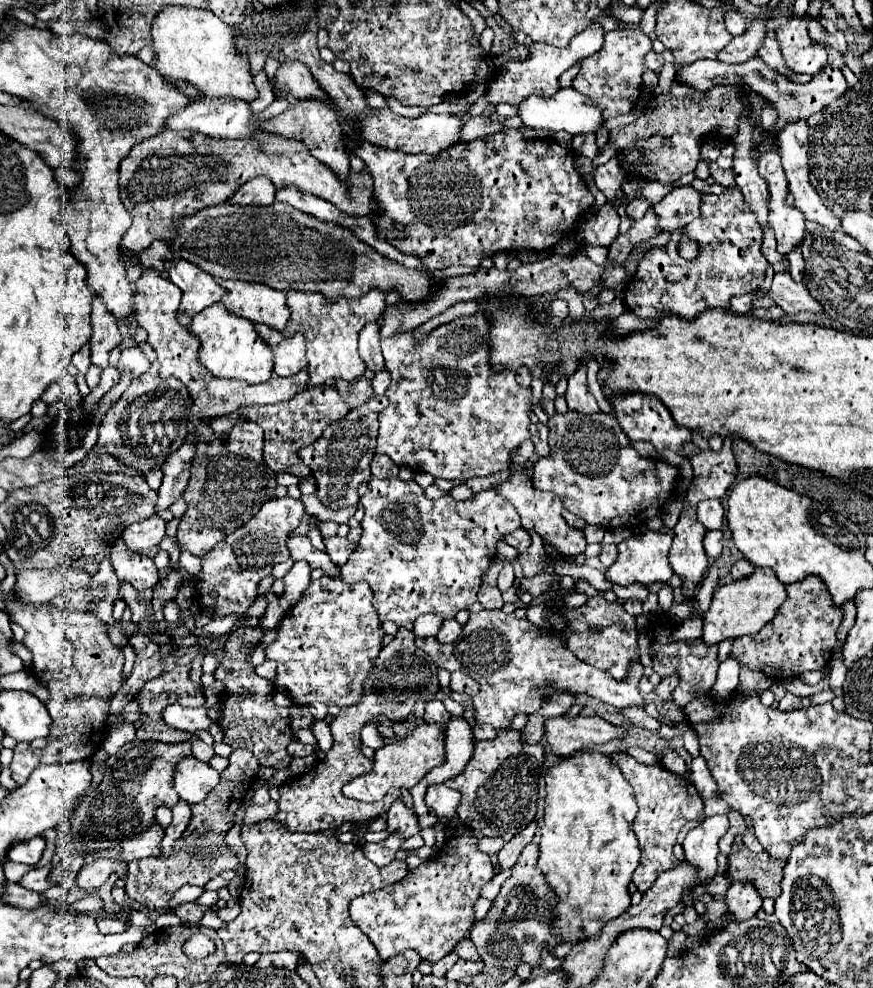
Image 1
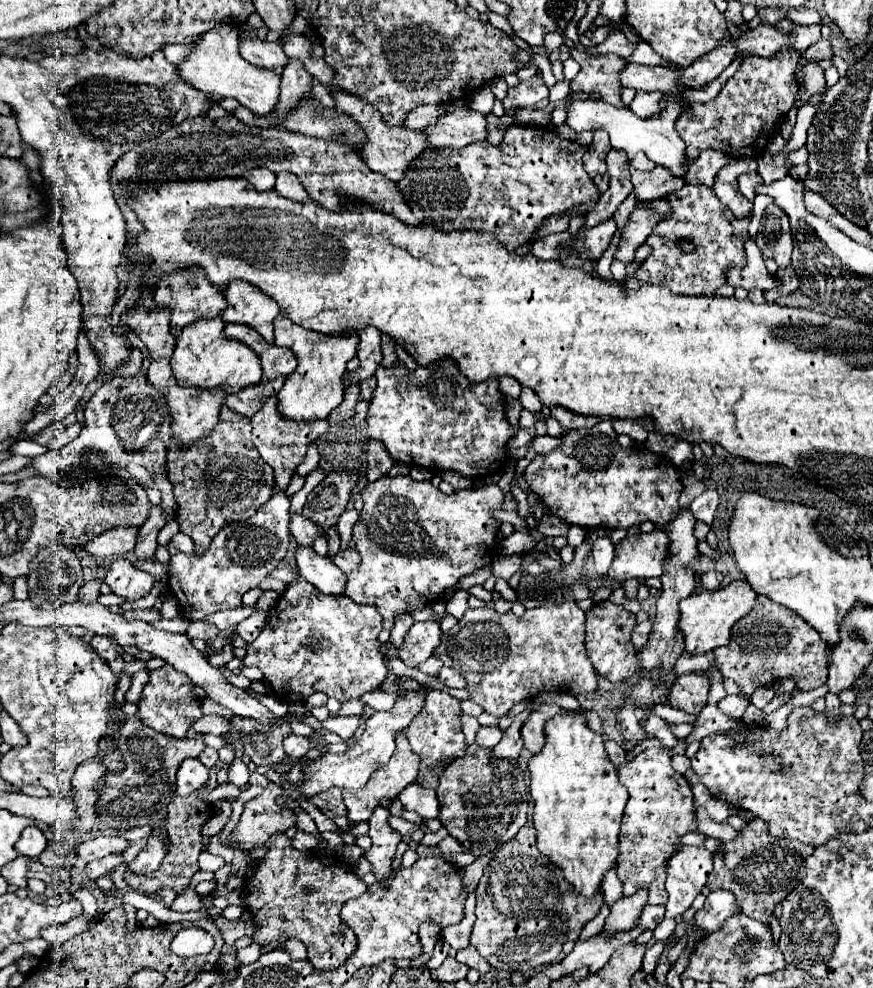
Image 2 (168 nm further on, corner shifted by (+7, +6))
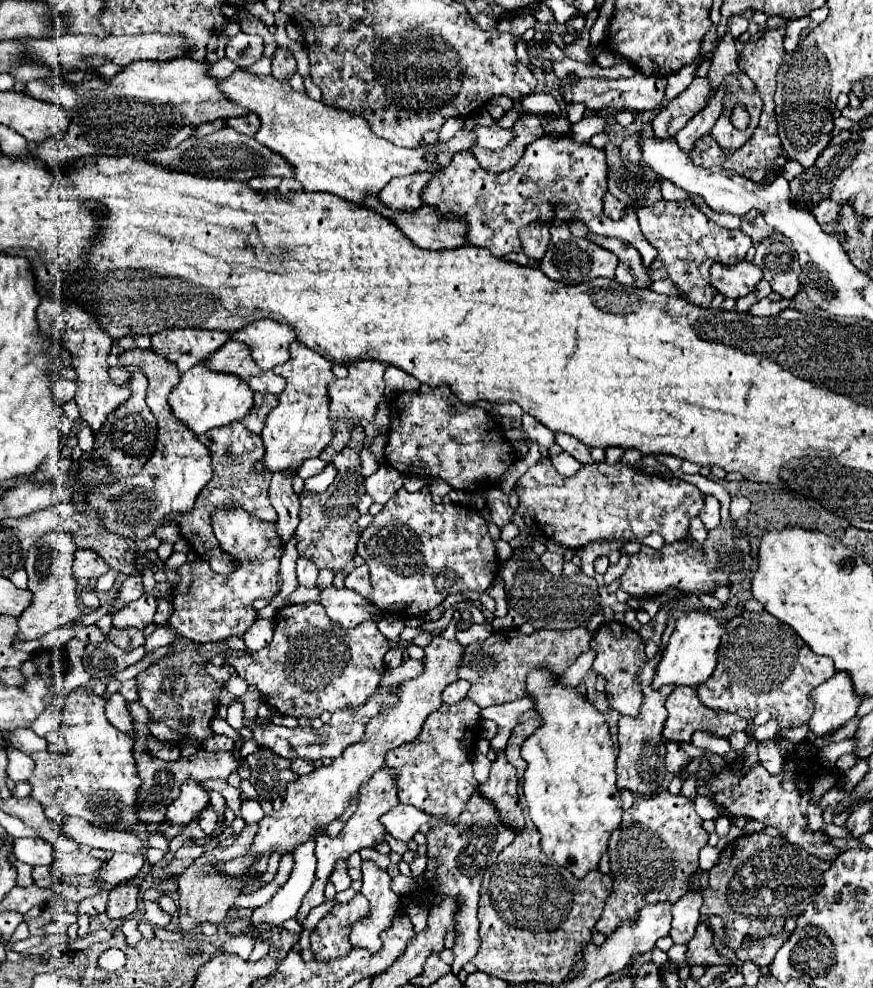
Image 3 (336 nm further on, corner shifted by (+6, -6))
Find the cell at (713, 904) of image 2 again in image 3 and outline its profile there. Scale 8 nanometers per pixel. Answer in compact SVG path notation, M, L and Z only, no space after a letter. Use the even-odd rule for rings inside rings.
M701 921L697 925L695 937L687 943L687 965L729 965L729 959L725 959L713 945L713 929L707 921Z

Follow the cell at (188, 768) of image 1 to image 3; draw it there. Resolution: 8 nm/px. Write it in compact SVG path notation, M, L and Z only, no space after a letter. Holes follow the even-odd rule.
M187 779L181 785L179 797L167 809L167 821L171 825L189 823L207 803L209 803L209 793L197 781Z

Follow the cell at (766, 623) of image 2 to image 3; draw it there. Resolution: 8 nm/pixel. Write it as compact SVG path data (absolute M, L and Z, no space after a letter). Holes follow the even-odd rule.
M741 613L727 623L727 633L721 637L719 661L711 679L699 685L697 695L703 705L737 713L753 719L761 709L767 709L779 721L779 729L799 727L813 713L811 691L835 675L833 661L811 653L807 643L783 621L771 613Z

